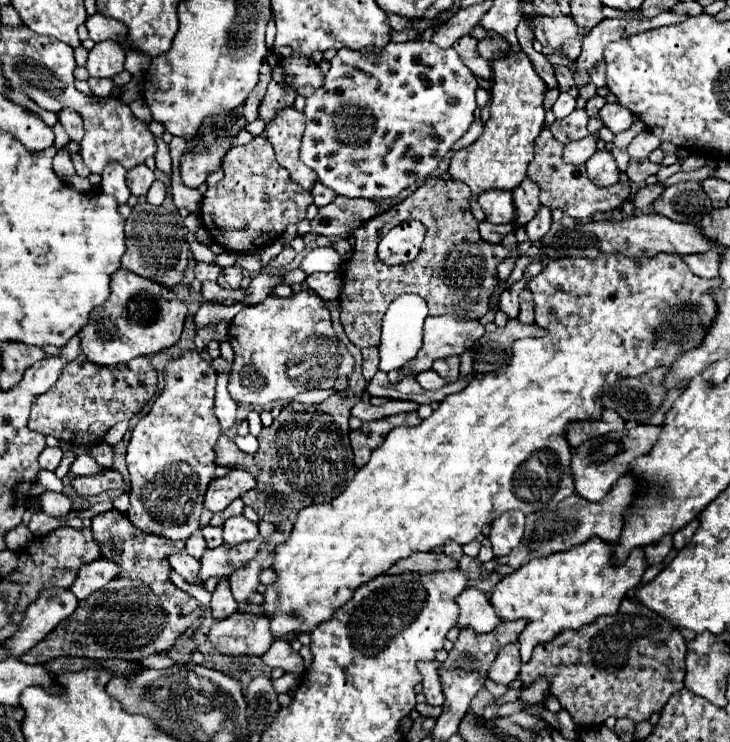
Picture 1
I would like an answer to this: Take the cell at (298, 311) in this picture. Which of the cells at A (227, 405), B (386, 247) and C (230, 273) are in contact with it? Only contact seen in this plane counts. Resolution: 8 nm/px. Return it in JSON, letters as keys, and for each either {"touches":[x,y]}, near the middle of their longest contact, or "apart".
{"A":{"touches":[228,390]},"B":"apart","C":"apart"}

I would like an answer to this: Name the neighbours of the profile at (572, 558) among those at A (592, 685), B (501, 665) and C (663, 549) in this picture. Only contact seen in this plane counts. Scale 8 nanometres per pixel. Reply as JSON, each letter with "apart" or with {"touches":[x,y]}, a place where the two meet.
{"A":{"touches":[576,629]},"B":{"touches":[519,652]},"C":{"touches":[644,557]}}

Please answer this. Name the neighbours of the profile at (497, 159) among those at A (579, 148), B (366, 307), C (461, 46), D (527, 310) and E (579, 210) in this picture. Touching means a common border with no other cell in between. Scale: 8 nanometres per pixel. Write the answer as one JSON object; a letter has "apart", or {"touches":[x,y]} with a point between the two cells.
{"A":"apart","B":{"touches":[461,182]},"C":{"touches":[489,71]},"D":"apart","E":{"touches":[533,151]}}

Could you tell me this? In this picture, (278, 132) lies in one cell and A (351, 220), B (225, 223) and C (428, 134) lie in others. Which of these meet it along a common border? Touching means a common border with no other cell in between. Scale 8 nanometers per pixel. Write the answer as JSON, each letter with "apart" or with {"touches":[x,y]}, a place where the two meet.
{"A":"apart","B":{"touches":[283,166]},"C":{"touches":[300,148]}}

